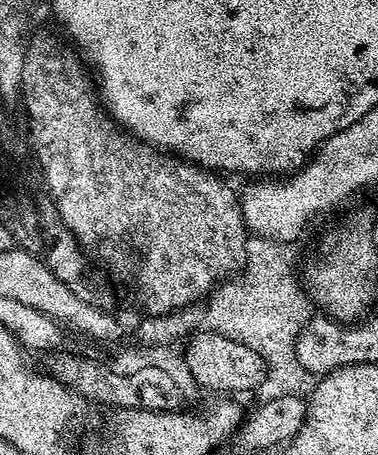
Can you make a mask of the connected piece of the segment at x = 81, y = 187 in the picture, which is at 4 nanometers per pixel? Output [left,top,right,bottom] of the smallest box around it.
[24,40,244,312]

